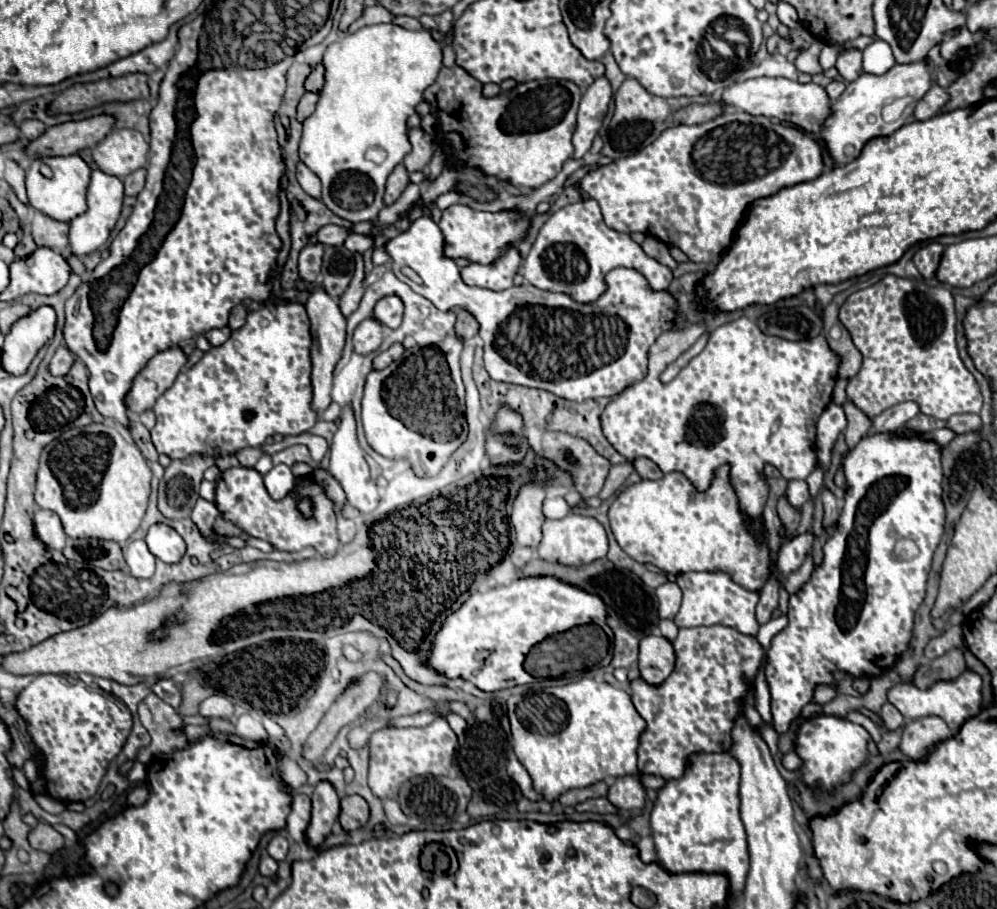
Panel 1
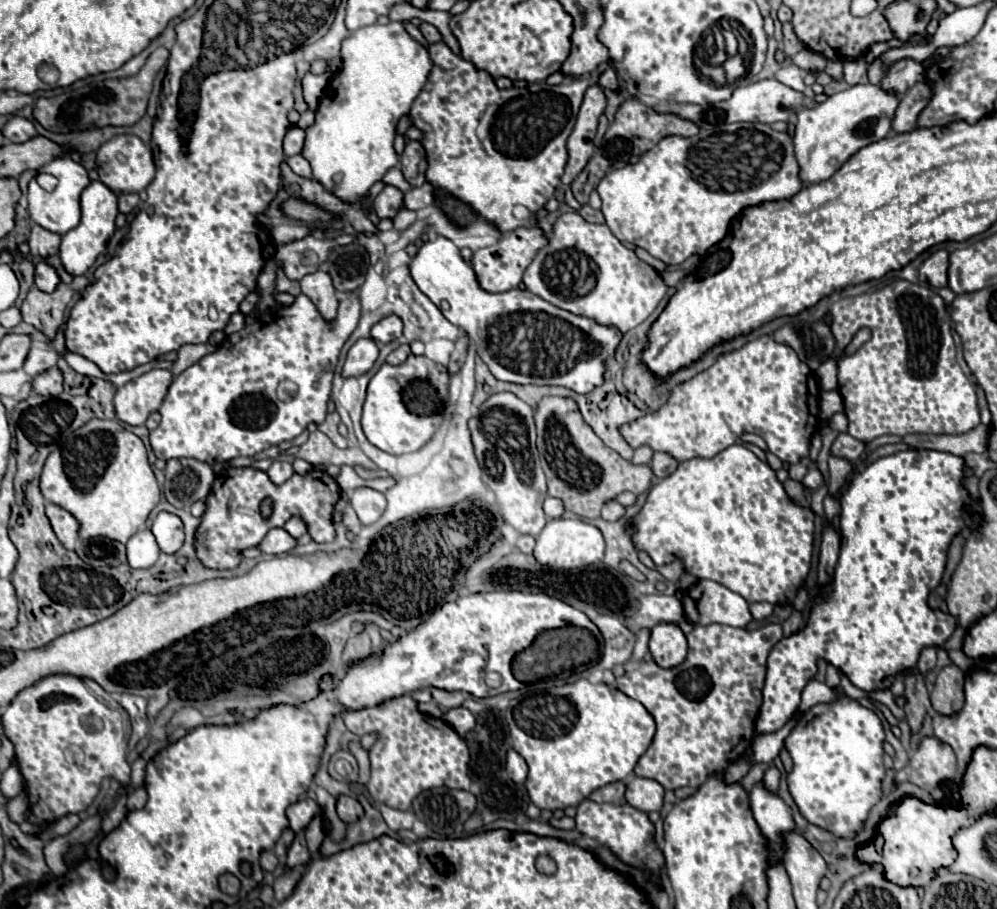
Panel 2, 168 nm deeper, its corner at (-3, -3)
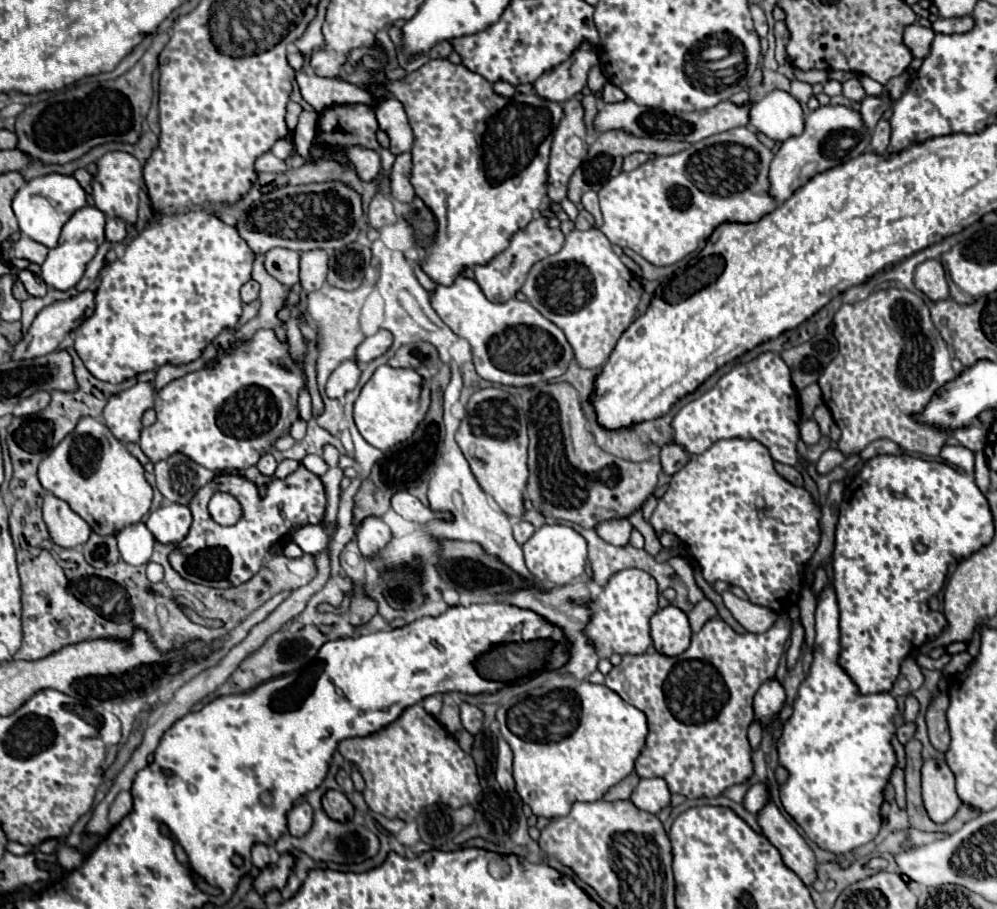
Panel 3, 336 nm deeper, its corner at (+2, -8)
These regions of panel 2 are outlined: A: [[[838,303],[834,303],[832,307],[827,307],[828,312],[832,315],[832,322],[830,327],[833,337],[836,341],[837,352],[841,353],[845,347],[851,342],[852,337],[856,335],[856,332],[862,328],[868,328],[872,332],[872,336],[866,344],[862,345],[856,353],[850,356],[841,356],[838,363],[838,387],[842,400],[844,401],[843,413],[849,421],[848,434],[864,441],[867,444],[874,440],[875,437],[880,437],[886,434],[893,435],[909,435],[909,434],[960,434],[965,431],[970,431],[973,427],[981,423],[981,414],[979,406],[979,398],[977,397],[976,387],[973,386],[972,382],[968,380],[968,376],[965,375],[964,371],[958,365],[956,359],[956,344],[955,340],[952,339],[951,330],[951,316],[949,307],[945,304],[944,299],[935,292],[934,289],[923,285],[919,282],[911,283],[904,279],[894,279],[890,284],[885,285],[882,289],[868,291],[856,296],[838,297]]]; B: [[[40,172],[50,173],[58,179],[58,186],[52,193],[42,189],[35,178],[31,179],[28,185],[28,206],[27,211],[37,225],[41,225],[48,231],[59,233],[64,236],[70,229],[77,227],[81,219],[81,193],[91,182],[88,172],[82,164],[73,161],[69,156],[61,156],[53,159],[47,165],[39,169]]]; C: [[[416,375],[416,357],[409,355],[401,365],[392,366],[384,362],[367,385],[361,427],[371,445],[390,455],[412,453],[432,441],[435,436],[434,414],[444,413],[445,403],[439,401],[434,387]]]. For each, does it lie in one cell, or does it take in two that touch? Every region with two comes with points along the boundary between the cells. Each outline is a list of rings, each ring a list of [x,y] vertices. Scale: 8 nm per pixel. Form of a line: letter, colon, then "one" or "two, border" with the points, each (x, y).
A: one
B: one
C: one

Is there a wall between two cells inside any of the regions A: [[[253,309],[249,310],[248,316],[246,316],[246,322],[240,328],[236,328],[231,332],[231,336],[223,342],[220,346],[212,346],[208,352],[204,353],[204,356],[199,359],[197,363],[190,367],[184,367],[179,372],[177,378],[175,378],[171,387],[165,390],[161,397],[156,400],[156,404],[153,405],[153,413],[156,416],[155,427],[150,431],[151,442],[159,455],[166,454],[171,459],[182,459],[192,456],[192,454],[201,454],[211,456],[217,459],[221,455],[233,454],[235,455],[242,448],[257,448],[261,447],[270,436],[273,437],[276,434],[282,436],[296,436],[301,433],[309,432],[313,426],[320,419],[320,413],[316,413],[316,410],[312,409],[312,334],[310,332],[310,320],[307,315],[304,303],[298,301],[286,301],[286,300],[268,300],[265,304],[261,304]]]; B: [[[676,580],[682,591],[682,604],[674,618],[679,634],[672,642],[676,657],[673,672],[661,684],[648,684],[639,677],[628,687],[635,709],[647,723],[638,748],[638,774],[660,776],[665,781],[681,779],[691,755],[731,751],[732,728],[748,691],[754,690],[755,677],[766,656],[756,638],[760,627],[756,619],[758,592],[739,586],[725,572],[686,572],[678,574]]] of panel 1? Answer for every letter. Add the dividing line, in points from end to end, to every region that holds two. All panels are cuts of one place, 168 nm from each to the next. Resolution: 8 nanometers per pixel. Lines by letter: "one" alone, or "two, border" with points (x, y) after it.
A: one
B: two, border (679, 628), (721, 624), (729, 625), (740, 632), (755, 636)

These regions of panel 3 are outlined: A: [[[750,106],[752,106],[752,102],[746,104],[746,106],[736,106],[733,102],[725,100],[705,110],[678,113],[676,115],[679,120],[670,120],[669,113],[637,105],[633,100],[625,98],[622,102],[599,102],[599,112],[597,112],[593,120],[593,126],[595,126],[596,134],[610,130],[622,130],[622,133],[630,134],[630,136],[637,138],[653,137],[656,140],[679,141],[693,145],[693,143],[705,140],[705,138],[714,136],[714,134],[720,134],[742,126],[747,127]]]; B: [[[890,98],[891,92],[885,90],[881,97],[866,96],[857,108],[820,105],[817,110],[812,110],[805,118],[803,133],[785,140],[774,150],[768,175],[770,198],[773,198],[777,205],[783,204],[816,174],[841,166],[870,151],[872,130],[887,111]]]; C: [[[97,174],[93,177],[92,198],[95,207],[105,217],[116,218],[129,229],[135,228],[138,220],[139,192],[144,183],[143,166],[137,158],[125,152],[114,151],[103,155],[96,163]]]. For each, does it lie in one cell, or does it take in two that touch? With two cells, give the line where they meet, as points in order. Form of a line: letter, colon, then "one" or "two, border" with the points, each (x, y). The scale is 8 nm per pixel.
A: one
B: two, border (857, 108), (857, 114), (861, 122), (871, 131)
C: one

